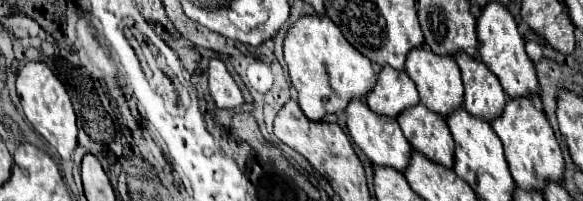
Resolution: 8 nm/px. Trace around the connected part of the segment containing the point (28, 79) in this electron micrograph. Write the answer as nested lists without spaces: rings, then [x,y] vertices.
[[[25,62],[17,72],[17,94],[21,98],[23,114],[35,132],[39,132],[63,160],[69,160],[77,146],[77,116],[65,86],[43,62]]]

